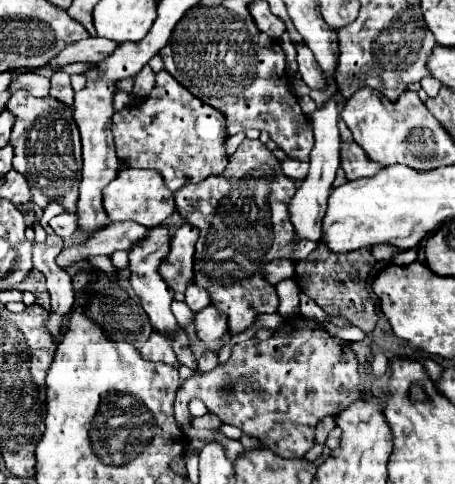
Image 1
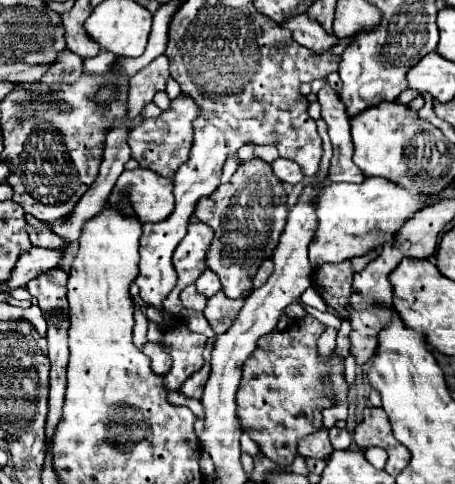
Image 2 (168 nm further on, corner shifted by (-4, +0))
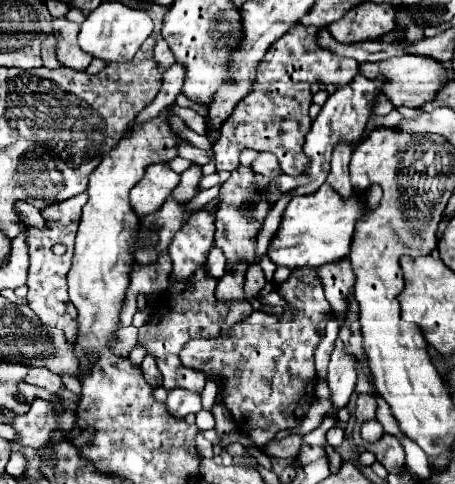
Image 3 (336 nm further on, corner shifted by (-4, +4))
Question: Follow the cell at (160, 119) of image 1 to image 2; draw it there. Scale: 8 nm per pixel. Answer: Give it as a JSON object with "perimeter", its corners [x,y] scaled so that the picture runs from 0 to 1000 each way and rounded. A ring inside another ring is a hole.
{"perimeter":[[[396,194],[378,207],[374,227],[360,227],[352,244],[325,244],[312,260],[286,273],[281,298],[290,306],[290,326],[308,335],[308,347],[330,347],[365,368],[382,368],[396,339],[413,331],[422,306],[422,248],[435,240],[435,219],[409,198]]]}

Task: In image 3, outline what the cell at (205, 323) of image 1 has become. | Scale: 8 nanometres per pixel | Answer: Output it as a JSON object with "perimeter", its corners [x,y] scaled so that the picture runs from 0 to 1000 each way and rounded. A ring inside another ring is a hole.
{"perimeter":[[[541,545],[519,554],[519,562],[497,562],[497,570],[479,579],[479,591],[475,591],[479,624],[536,620],[536,562],[541,562]]]}

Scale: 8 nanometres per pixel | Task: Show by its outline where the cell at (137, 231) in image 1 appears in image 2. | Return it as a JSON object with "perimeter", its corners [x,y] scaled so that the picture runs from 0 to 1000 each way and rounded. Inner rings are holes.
{"perimeter":[[[70,508],[62,521],[53,521],[53,529],[40,537],[35,554],[26,558],[26,570],[18,574],[18,583],[4,587],[9,603],[22,603],[31,595],[57,591],[70,574],[84,570],[84,562],[97,562],[105,554],[119,554],[119,545],[132,545],[136,529],[123,517],[101,517],[101,512],[84,512]]]}

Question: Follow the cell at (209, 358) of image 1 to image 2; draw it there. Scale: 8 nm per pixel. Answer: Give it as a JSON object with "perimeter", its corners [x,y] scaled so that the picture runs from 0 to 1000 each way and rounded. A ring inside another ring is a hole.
{"perimeter":[[[448,752],[448,760],[444,760],[440,769],[431,769],[426,777],[418,777],[418,781],[400,793],[396,810],[400,810],[409,822],[435,822],[435,826],[440,826],[457,777],[462,777],[462,752]]]}

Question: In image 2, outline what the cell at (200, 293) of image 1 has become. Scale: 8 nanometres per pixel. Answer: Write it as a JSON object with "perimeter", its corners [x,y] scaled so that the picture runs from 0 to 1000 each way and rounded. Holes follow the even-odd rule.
{"perimeter":[[[462,554],[448,558],[448,566],[431,579],[431,591],[435,591],[435,603],[448,607],[453,616],[462,616],[462,612],[470,612],[475,603],[488,599],[484,595],[484,574]]]}

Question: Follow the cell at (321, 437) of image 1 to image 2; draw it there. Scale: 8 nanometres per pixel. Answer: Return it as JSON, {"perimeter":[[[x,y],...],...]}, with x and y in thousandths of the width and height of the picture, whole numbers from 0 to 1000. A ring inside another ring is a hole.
{"perimeter":[[[716,884],[673,901],[655,917],[655,942],[668,942],[668,946],[716,946],[730,934],[734,934],[734,926],[721,909],[721,888]]]}

